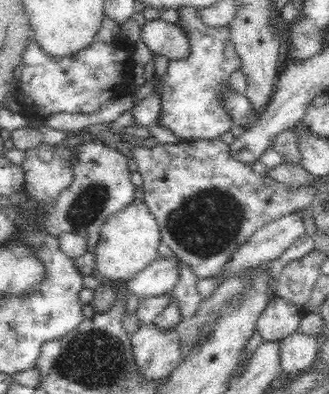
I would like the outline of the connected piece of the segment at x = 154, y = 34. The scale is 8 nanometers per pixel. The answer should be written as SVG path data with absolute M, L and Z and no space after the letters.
M161 18L147 20L140 29L140 41L167 59L181 59L189 53L189 40L175 24Z

